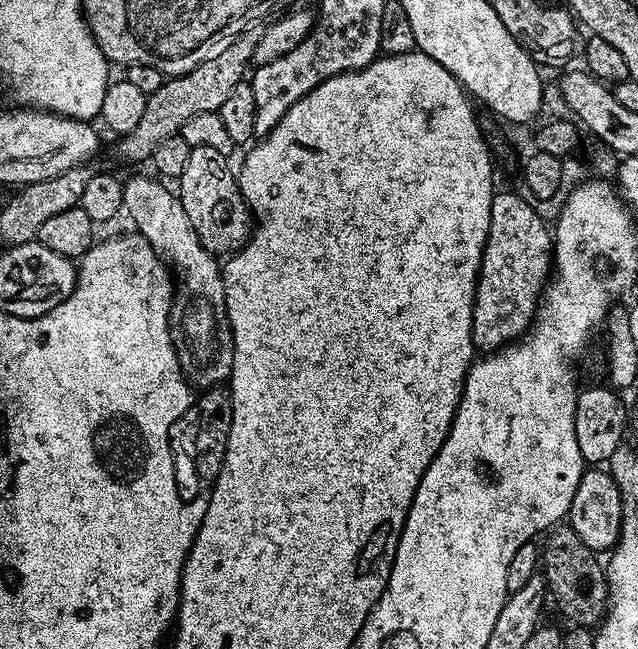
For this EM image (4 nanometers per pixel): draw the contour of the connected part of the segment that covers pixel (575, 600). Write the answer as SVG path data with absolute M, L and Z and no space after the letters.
M561 522L551 529L543 537L542 543L542 575L546 585L546 592L549 597L556 599L556 608L565 616L573 625L581 628L591 629L593 626L599 625L603 621L608 611L608 577L606 575L605 565L602 563L601 557L592 549L586 546L586 542L582 542L582 538L578 538L578 534L574 534L571 524Z

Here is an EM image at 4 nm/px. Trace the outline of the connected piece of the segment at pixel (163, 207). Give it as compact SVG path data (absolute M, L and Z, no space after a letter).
M132 176L123 181L124 206L130 219L136 223L135 231L150 242L150 246L160 255L165 264L178 273L179 287L175 289L172 301L172 314L168 318L168 329L172 334L172 344L176 348L176 357L185 377L193 389L203 390L223 385L231 377L234 366L234 342L230 318L226 314L226 294L224 293L224 278L222 264L213 253L198 238L194 226L190 226L190 218L186 218L186 210L182 210L182 202L175 191L167 188L167 183L148 176Z

